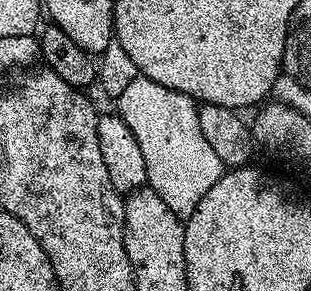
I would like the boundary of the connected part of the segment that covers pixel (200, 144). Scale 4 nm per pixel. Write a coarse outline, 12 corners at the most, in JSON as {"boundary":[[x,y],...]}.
{"boundary":[[139,75],[116,98],[146,185],[183,219],[224,172],[194,98]]}

